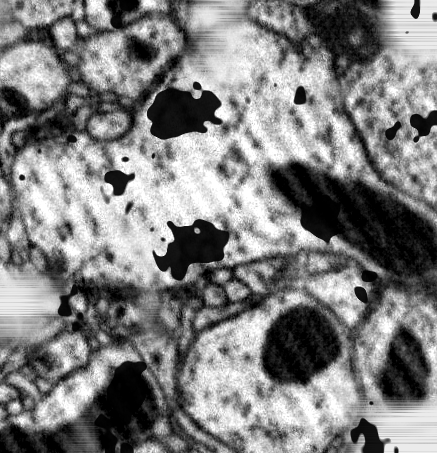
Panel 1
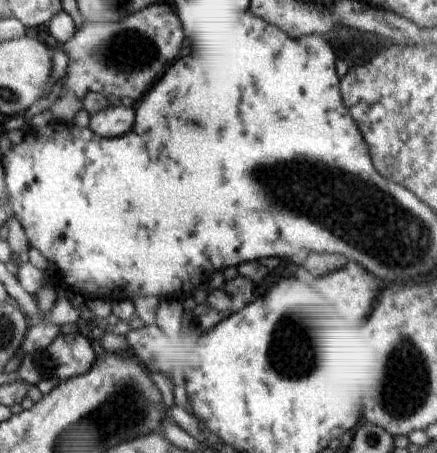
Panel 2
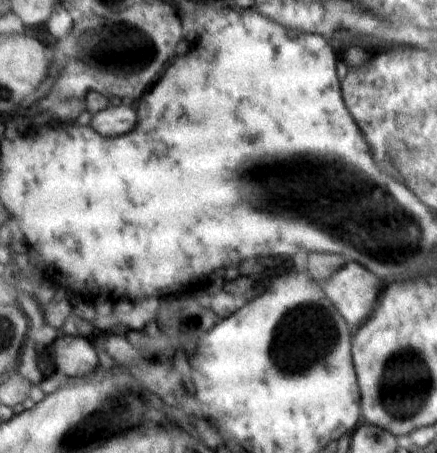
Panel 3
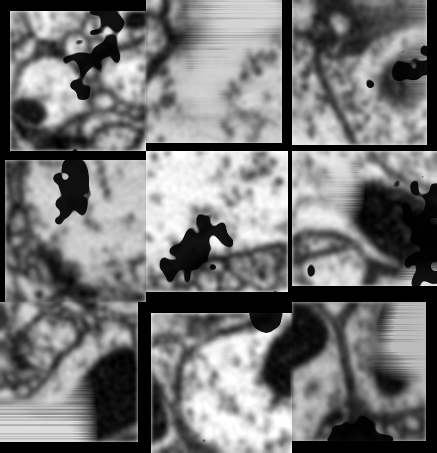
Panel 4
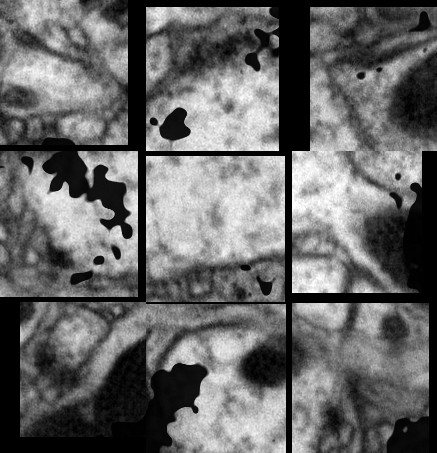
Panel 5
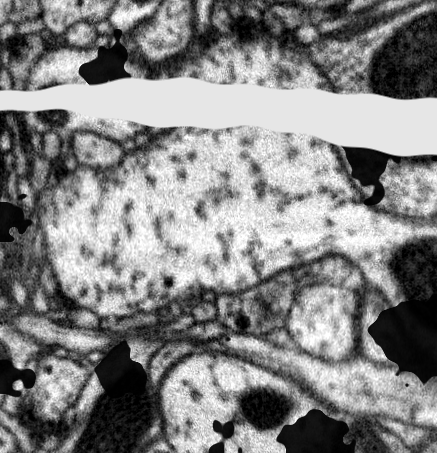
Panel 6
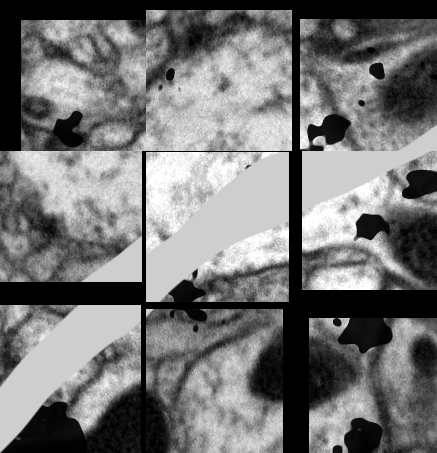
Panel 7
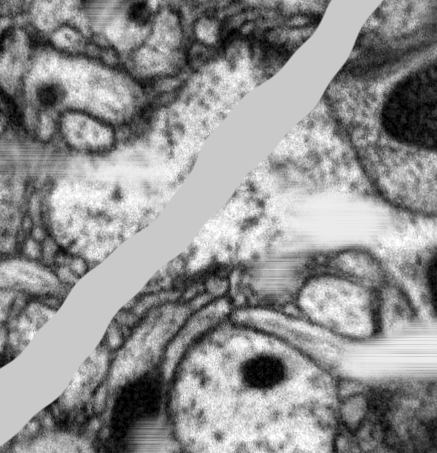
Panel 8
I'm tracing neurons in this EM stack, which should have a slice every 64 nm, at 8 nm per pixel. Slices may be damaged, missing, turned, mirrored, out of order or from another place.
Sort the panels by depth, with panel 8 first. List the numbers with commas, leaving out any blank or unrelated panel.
8, 6, 5, 7, 4, 1, 2, 3

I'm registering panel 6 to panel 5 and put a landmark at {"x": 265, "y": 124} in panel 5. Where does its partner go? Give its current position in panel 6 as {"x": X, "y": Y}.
{"x": 276, "y": 140}

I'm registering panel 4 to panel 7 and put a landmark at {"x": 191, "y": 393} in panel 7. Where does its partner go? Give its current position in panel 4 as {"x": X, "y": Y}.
{"x": 188, "y": 374}

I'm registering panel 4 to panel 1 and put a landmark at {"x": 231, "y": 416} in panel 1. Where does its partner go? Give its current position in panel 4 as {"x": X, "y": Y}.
{"x": 235, "y": 427}

